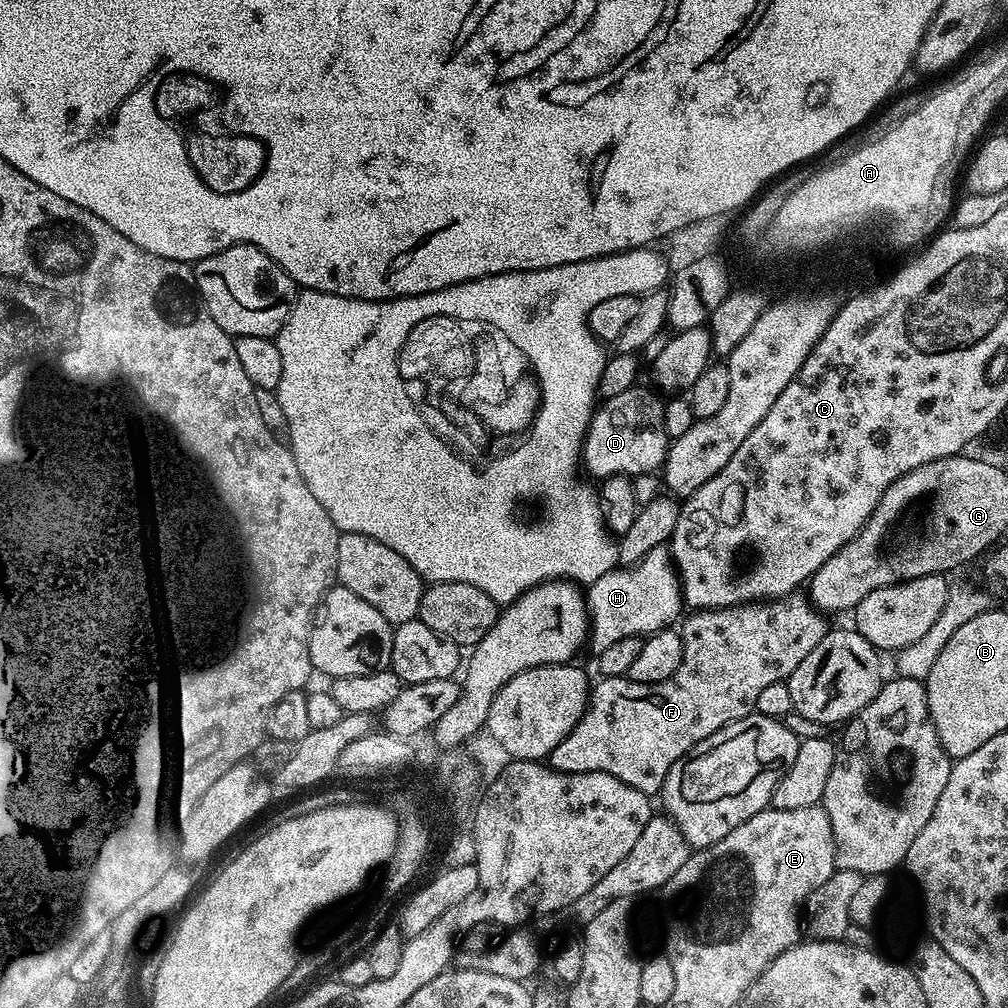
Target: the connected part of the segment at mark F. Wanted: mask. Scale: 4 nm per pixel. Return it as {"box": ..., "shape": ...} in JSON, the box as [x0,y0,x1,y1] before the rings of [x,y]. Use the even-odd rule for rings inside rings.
{"box":[546,590,830,798],"shape":[[[800,590],[790,592],[787,596],[778,596],[775,600],[734,604],[729,608],[701,608],[689,611],[678,628],[684,647],[682,666],[678,666],[678,670],[674,670],[674,674],[670,674],[670,678],[666,678],[666,682],[654,682],[653,684],[634,682],[627,676],[606,676],[597,679],[597,684],[595,681],[591,685],[588,709],[582,714],[578,726],[574,726],[574,730],[570,730],[570,734],[566,734],[566,738],[562,738],[562,742],[558,742],[558,746],[554,746],[554,750],[546,757],[547,763],[556,772],[610,774],[614,778],[626,782],[626,786],[634,786],[634,790],[642,790],[649,798],[655,797],[659,793],[660,787],[666,782],[666,774],[670,774],[670,766],[674,766],[674,762],[678,762],[678,758],[682,758],[695,744],[702,742],[702,738],[710,738],[710,734],[722,730],[722,726],[753,715],[756,712],[758,693],[765,686],[770,686],[774,682],[787,681],[788,675],[794,670],[798,670],[798,662],[802,662],[802,658],[806,658],[806,654],[810,654],[810,650],[814,650],[814,646],[818,646],[818,642],[822,642],[822,638],[830,631],[830,624],[824,620],[827,620],[825,613],[815,608],[807,595]]]}

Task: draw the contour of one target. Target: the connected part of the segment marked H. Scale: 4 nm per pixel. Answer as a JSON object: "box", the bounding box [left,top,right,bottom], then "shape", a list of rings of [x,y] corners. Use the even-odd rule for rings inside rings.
{"box":[586,547,686,653],"shape":[[[667,547],[650,550],[650,554],[646,554],[646,558],[642,558],[637,564],[611,568],[606,574],[602,574],[602,578],[598,578],[598,582],[587,585],[586,599],[590,621],[590,648],[592,644],[593,653],[606,650],[606,646],[611,646],[621,638],[647,638],[654,632],[675,625],[686,608],[684,596],[680,592],[680,573],[672,563],[672,554]]]}

